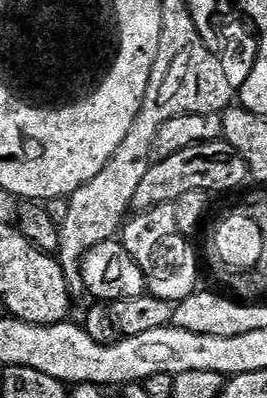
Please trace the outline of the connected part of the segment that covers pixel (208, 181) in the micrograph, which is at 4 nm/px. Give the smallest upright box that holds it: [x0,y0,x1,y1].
[133,139,248,212]

